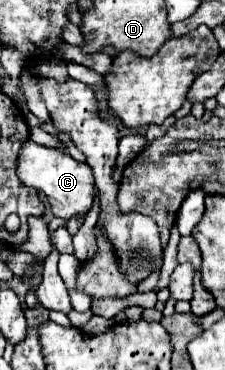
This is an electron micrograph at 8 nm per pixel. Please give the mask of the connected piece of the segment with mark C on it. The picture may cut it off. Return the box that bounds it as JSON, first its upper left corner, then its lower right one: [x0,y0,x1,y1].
[17,140,95,220]

